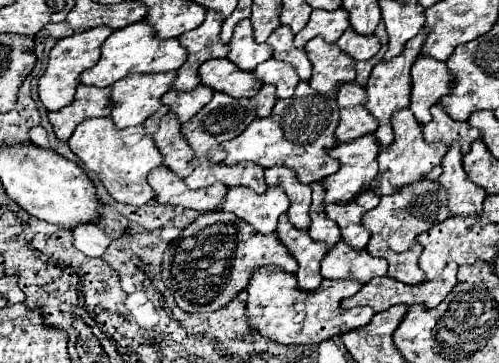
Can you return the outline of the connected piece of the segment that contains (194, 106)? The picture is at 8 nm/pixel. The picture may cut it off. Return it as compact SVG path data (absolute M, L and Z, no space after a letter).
M198 85L190 93L174 93L174 89L170 89L162 95L162 103L168 105L170 111L174 111L178 119L184 123L190 121L204 105L210 103L212 93L214 91L210 91L208 85Z

